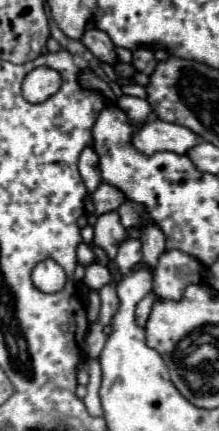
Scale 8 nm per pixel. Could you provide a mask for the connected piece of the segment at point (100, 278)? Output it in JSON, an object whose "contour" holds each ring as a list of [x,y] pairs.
{"contour":[[[93,263],[93,265],[89,265],[87,269],[85,269],[85,285],[103,285],[103,283],[107,283],[109,281],[109,271],[107,271],[107,267],[103,267],[101,263]]]}

